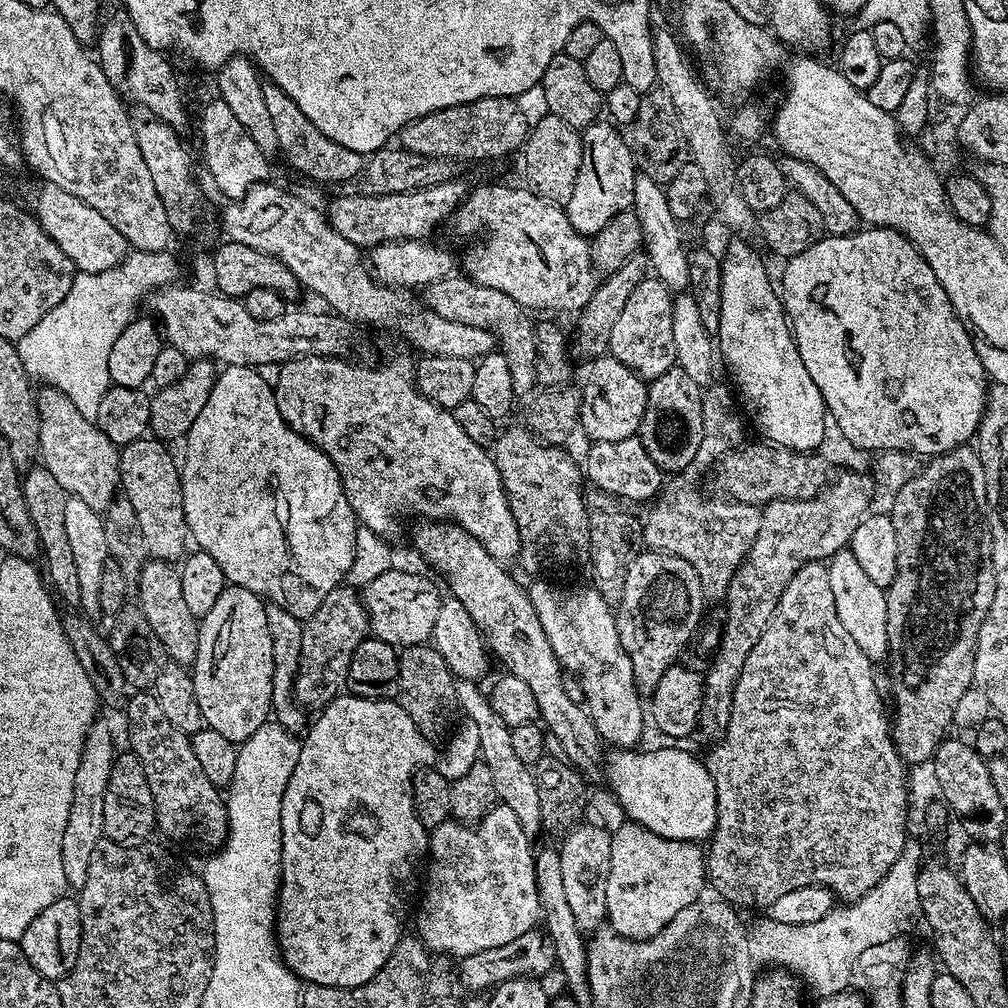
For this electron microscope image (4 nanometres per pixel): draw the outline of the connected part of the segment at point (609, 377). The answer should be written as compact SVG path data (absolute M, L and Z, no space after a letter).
M611 354L597 356L587 365L588 377L582 383L580 398L579 427L589 437L589 441L618 442L640 431L642 414L646 410L648 384L643 376L637 376L634 370L622 366Z

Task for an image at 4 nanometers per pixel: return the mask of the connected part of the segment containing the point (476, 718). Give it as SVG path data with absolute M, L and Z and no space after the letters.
M456 679L455 696L460 703L459 711L464 712L472 719L471 727L474 729L474 740L480 743L479 759L483 760L486 766L490 766L490 774L494 774L494 790L499 803L510 806L514 814L518 817L518 823L522 825L522 830L530 838L541 835L540 811L538 810L538 782L536 773L526 762L520 761L514 751L514 745L510 739L512 729L498 714L494 714L492 701L480 689L481 685L475 680Z

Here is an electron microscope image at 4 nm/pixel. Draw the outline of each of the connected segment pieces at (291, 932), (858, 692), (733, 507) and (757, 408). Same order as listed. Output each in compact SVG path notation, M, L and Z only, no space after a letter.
M341 694L330 701L319 713L316 721L311 721L303 737L286 794L282 794L282 862L280 863L280 891L276 909L276 935L282 953L284 965L301 981L308 984L321 984L335 988L353 988L362 986L382 970L386 958L394 954L400 937L405 935L404 919L409 919L408 899L412 896L412 887L416 884L416 872L412 867L422 858L428 856L429 829L418 822L412 797L412 775L417 768L431 765L438 752L433 741L427 740L414 726L410 714L401 708L395 699L368 700L364 696Z
M820 562L803 564L794 578L790 578L786 590L782 590L776 614L766 626L762 638L754 642L754 650L750 650L750 658L746 658L746 666L742 666L742 674L738 674L738 682L734 686L726 730L711 745L712 753L706 756L708 773L710 778L714 778L716 787L716 829L710 837L712 845L707 845L706 848L706 876L711 887L713 884L720 891L717 893L729 904L741 909L764 910L769 904L778 902L782 894L790 894L790 890L798 890L802 886L826 888L840 902L860 900L867 892L874 890L874 886L878 886L878 882L886 878L886 870L894 866L894 858L898 858L909 835L908 780L904 777L906 765L892 740L890 720L886 712L884 716L884 704L880 701L872 668L873 661L868 660L862 650L858 650L858 642L850 638L846 626L842 626L842 618L838 618L827 567Z
M676 488L667 492L651 505L652 513L645 524L643 521L643 547L685 559L701 580L703 599L723 601L738 566L746 558L758 534L761 509L755 504L737 504L724 498L703 500L692 488Z
M732 238L736 240L732 240L728 244L728 249L725 250L725 252L722 252L722 322L720 323L720 330L718 333L718 356L719 359L722 361L722 359L725 360L726 363L728 363L728 372L730 375L732 375L731 383L734 385L735 391L738 393L739 399L743 401L745 400L743 411L746 413L748 411L747 419L750 421L752 419L752 424L754 427L757 428L758 431L761 432L763 439L767 441L767 443L770 444L777 444L779 448L789 448L790 450L794 450L795 452L811 452L813 450L819 449L819 444L823 442L824 440L824 420L826 424L826 409L824 406L824 399L822 398L822 394L818 390L818 386L814 386L814 378L810 378L810 370L806 370L806 362L802 362L802 354L798 350L798 346L796 345L796 338L792 334L792 326L788 323L788 316L784 313L784 301L781 299L781 297L778 295L777 289L774 287L774 280L772 277L772 280L770 277L768 277L768 268L766 265L764 265L764 260L762 257L759 256L758 253L755 252L754 249L751 248L750 245L747 244L747 239L744 238Z

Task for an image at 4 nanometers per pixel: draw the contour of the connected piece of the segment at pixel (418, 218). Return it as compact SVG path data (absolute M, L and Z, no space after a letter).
M457 178L442 182L442 186L430 186L406 194L340 194L326 208L326 215L329 226L338 230L338 234L342 234L346 242L354 242L354 246L361 250L371 250L395 240L422 240L431 237L431 232L460 207L469 191L470 184L464 178Z

